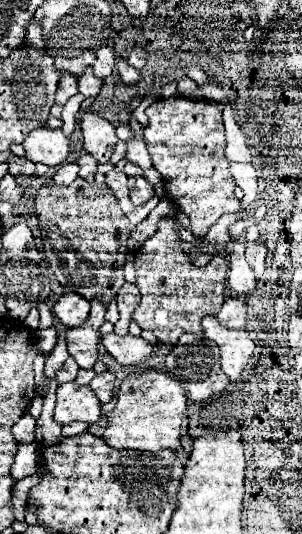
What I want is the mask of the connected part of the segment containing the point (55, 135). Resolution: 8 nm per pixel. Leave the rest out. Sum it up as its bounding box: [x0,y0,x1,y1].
[22,128,70,166]

